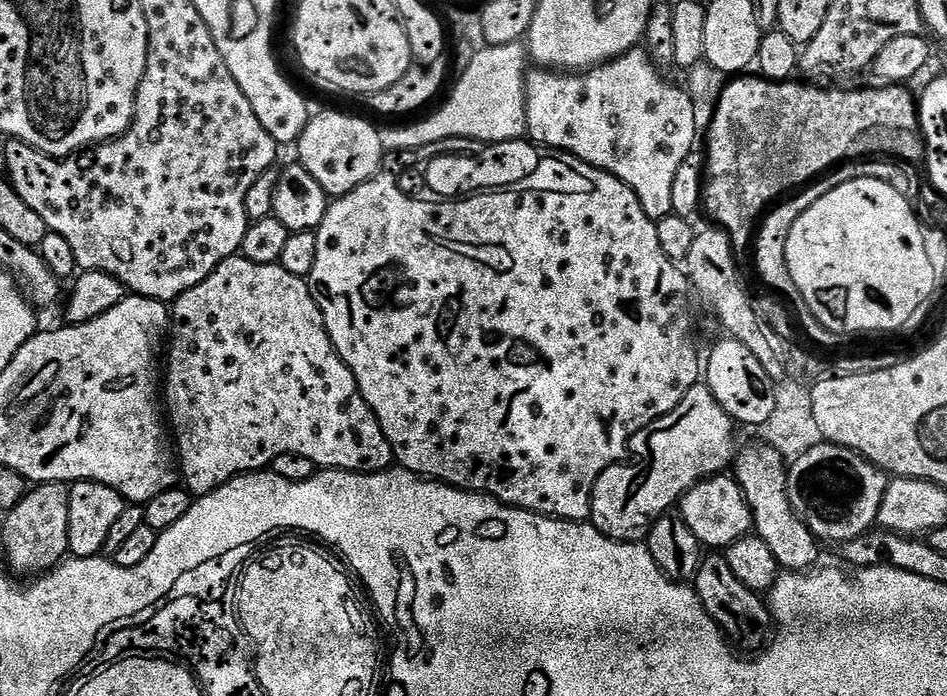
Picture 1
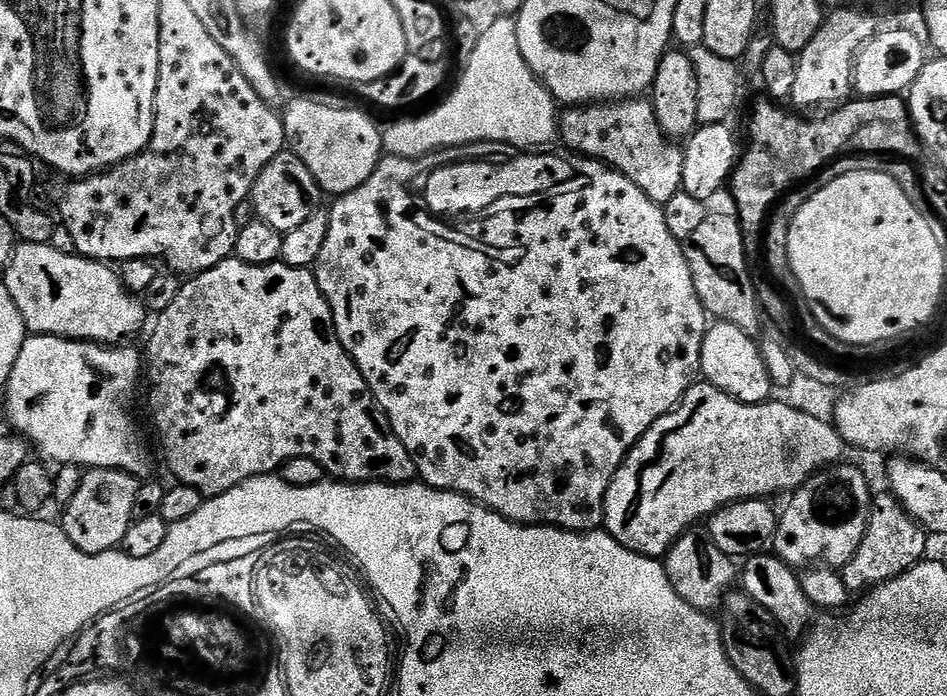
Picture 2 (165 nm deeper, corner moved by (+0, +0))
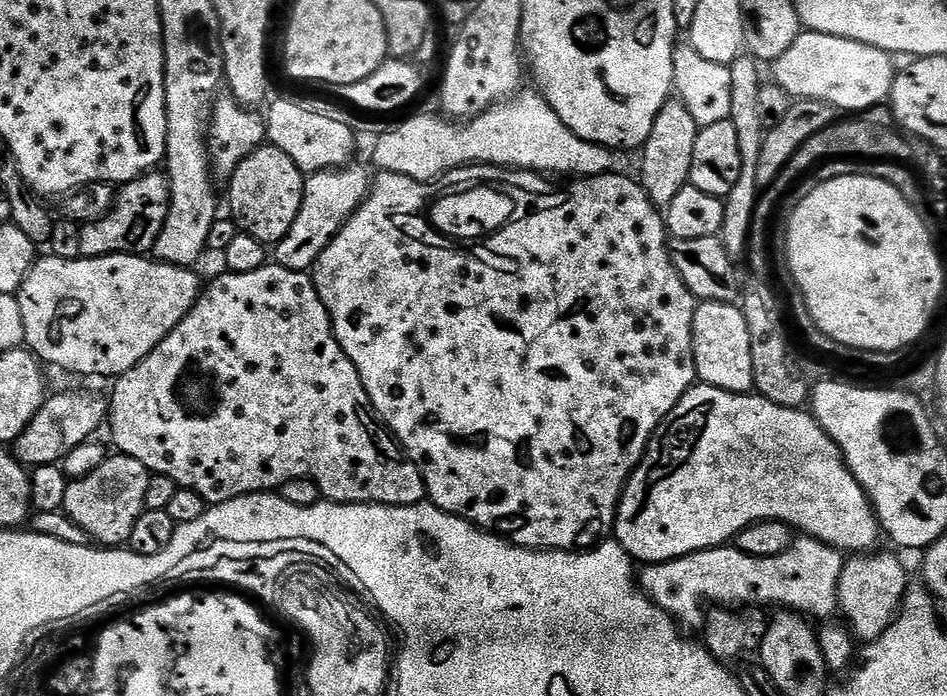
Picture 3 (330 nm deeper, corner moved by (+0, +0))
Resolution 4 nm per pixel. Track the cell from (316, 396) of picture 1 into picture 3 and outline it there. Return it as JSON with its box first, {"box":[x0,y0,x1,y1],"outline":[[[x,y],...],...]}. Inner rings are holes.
{"box":[106,262,428,506],"outline":[[[269,262],[264,267],[258,270],[250,270],[249,272],[230,272],[225,271],[224,276],[220,276],[212,285],[205,287],[200,293],[199,300],[186,314],[186,318],[182,318],[182,322],[173,330],[173,332],[158,345],[148,357],[142,362],[138,362],[138,366],[134,366],[128,372],[123,372],[122,375],[115,381],[116,389],[110,394],[110,407],[108,410],[108,418],[106,421],[107,427],[112,427],[111,443],[116,443],[115,451],[117,453],[134,458],[138,462],[142,462],[149,470],[149,473],[169,476],[174,478],[180,488],[189,488],[198,494],[202,494],[202,498],[207,500],[209,505],[225,504],[239,496],[252,496],[256,492],[270,492],[273,490],[283,489],[286,482],[297,480],[298,478],[310,478],[320,488],[320,495],[325,501],[334,504],[389,504],[390,506],[410,506],[411,504],[425,503],[428,494],[428,485],[424,482],[424,473],[421,465],[406,451],[403,444],[397,440],[392,432],[392,427],[384,422],[383,416],[378,414],[378,410],[374,406],[374,402],[370,398],[370,394],[366,390],[366,386],[360,377],[360,371],[354,366],[354,362],[342,350],[342,346],[336,337],[336,331],[332,329],[332,316],[328,313],[328,308],[318,290],[316,289],[315,279],[308,272],[295,272],[289,268],[284,268],[281,264]]]}

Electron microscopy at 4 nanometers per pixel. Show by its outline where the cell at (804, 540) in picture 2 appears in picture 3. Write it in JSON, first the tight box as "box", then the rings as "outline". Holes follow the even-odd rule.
{"box":[642,539,845,624],"outline":[[[797,539],[785,552],[777,556],[751,556],[735,546],[721,546],[707,548],[677,560],[668,560],[665,564],[648,564],[645,567],[644,576],[642,572],[642,588],[659,608],[666,610],[677,621],[685,620],[688,624],[696,624],[699,620],[701,623],[700,603],[703,600],[716,600],[712,602],[720,606],[780,604],[776,606],[784,610],[795,610],[809,618],[835,617],[832,615],[837,615],[838,612],[836,595],[840,589],[840,582],[844,579],[845,553],[818,539],[800,539]]]}

